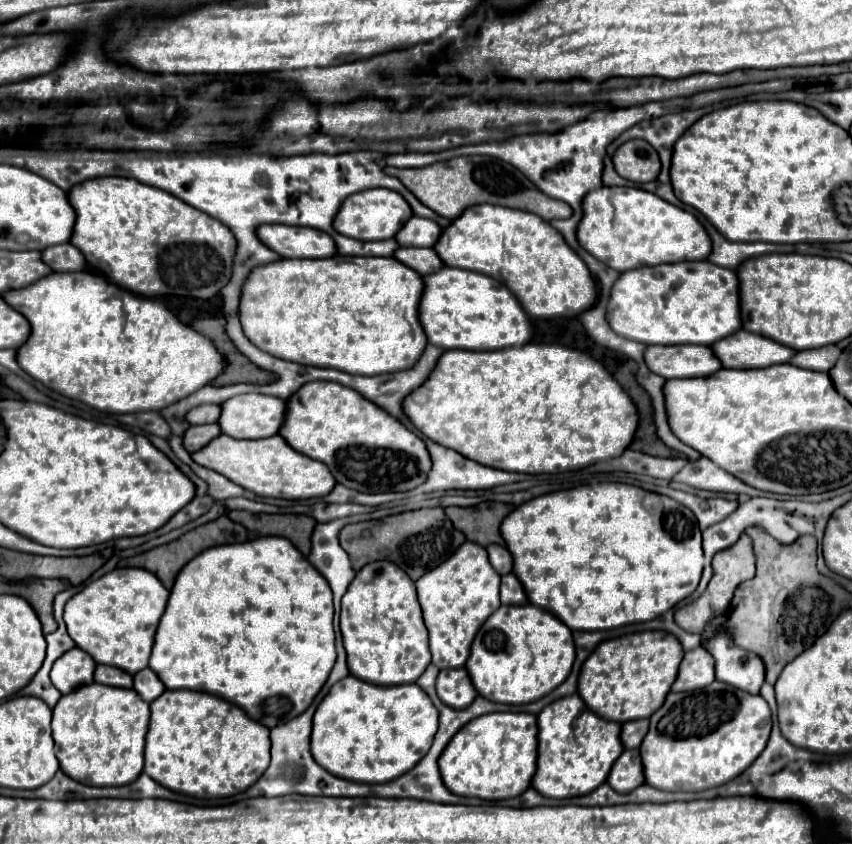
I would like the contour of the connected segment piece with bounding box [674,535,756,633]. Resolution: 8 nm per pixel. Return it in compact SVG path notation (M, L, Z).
M742 535L736 541L736 545L732 545L728 549L716 553L714 555L714 561L712 561L712 567L714 567L714 577L710 579L708 589L702 593L702 597L696 599L690 605L684 605L674 615L678 627L682 627L688 633L704 633L704 629L708 627L710 619L716 619L716 617L726 615L728 613L728 607L730 607L730 601L734 597L736 585L740 585L740 583L744 583L744 581L748 581L748 579L754 577L756 565L754 565L754 553L752 553L752 541L750 541L750 537L748 535Z

